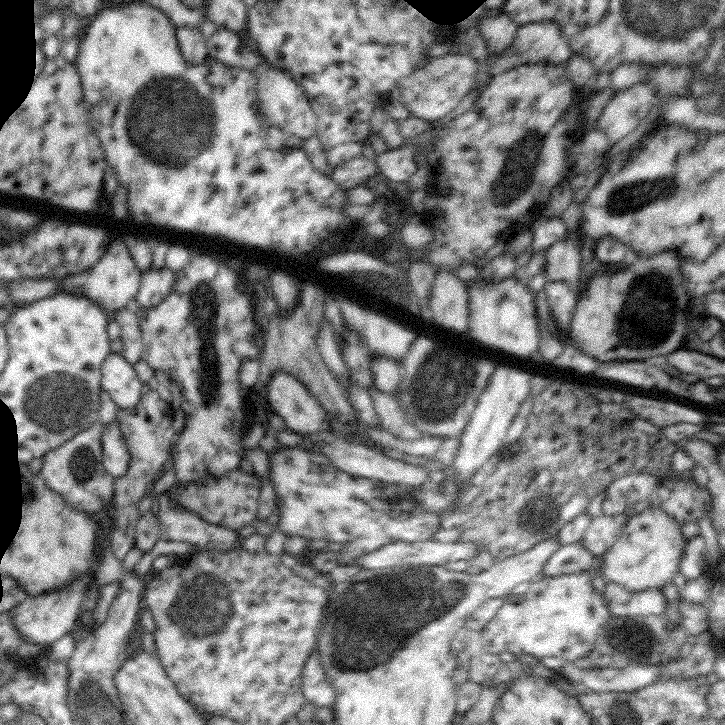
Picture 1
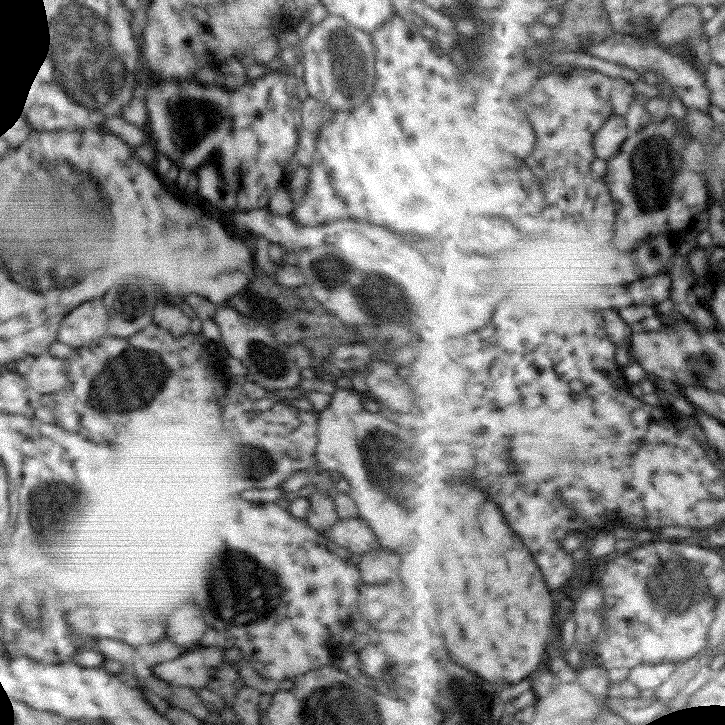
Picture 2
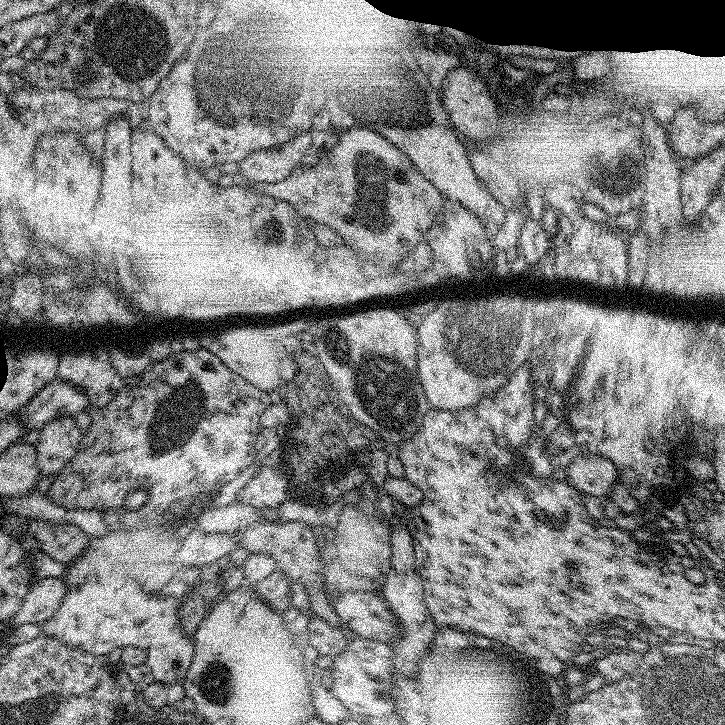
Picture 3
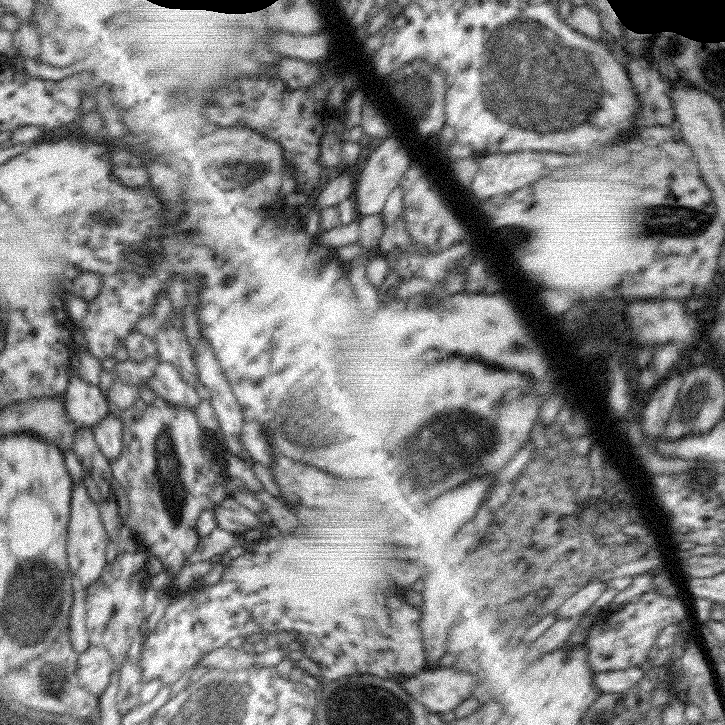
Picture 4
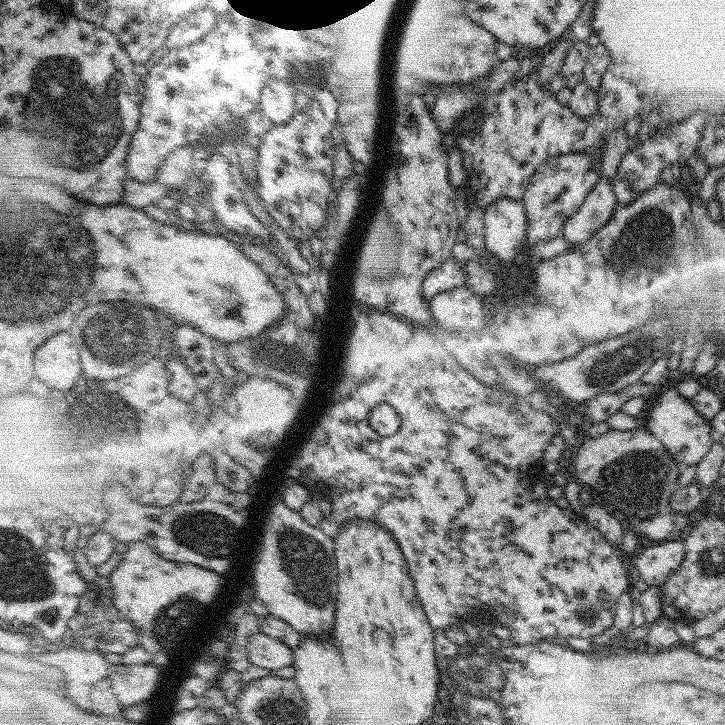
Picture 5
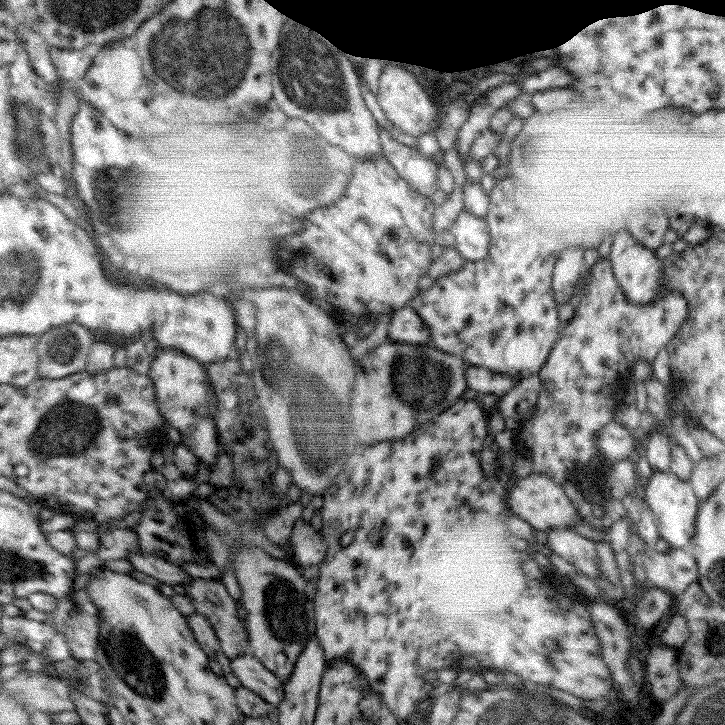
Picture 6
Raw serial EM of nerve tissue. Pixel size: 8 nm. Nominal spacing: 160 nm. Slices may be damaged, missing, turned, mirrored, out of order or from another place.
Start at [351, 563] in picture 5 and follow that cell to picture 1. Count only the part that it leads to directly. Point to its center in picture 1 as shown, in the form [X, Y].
[395, 615]

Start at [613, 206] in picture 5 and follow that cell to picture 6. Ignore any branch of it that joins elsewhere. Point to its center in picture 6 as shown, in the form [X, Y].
[566, 271]

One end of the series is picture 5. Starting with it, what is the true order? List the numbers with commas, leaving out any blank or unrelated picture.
5, 2, 6, 3, 4, 1

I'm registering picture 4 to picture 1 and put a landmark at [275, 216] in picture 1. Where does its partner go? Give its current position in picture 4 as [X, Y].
[259, 314]

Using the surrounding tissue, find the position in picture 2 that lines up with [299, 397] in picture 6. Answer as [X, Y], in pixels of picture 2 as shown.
[374, 308]

